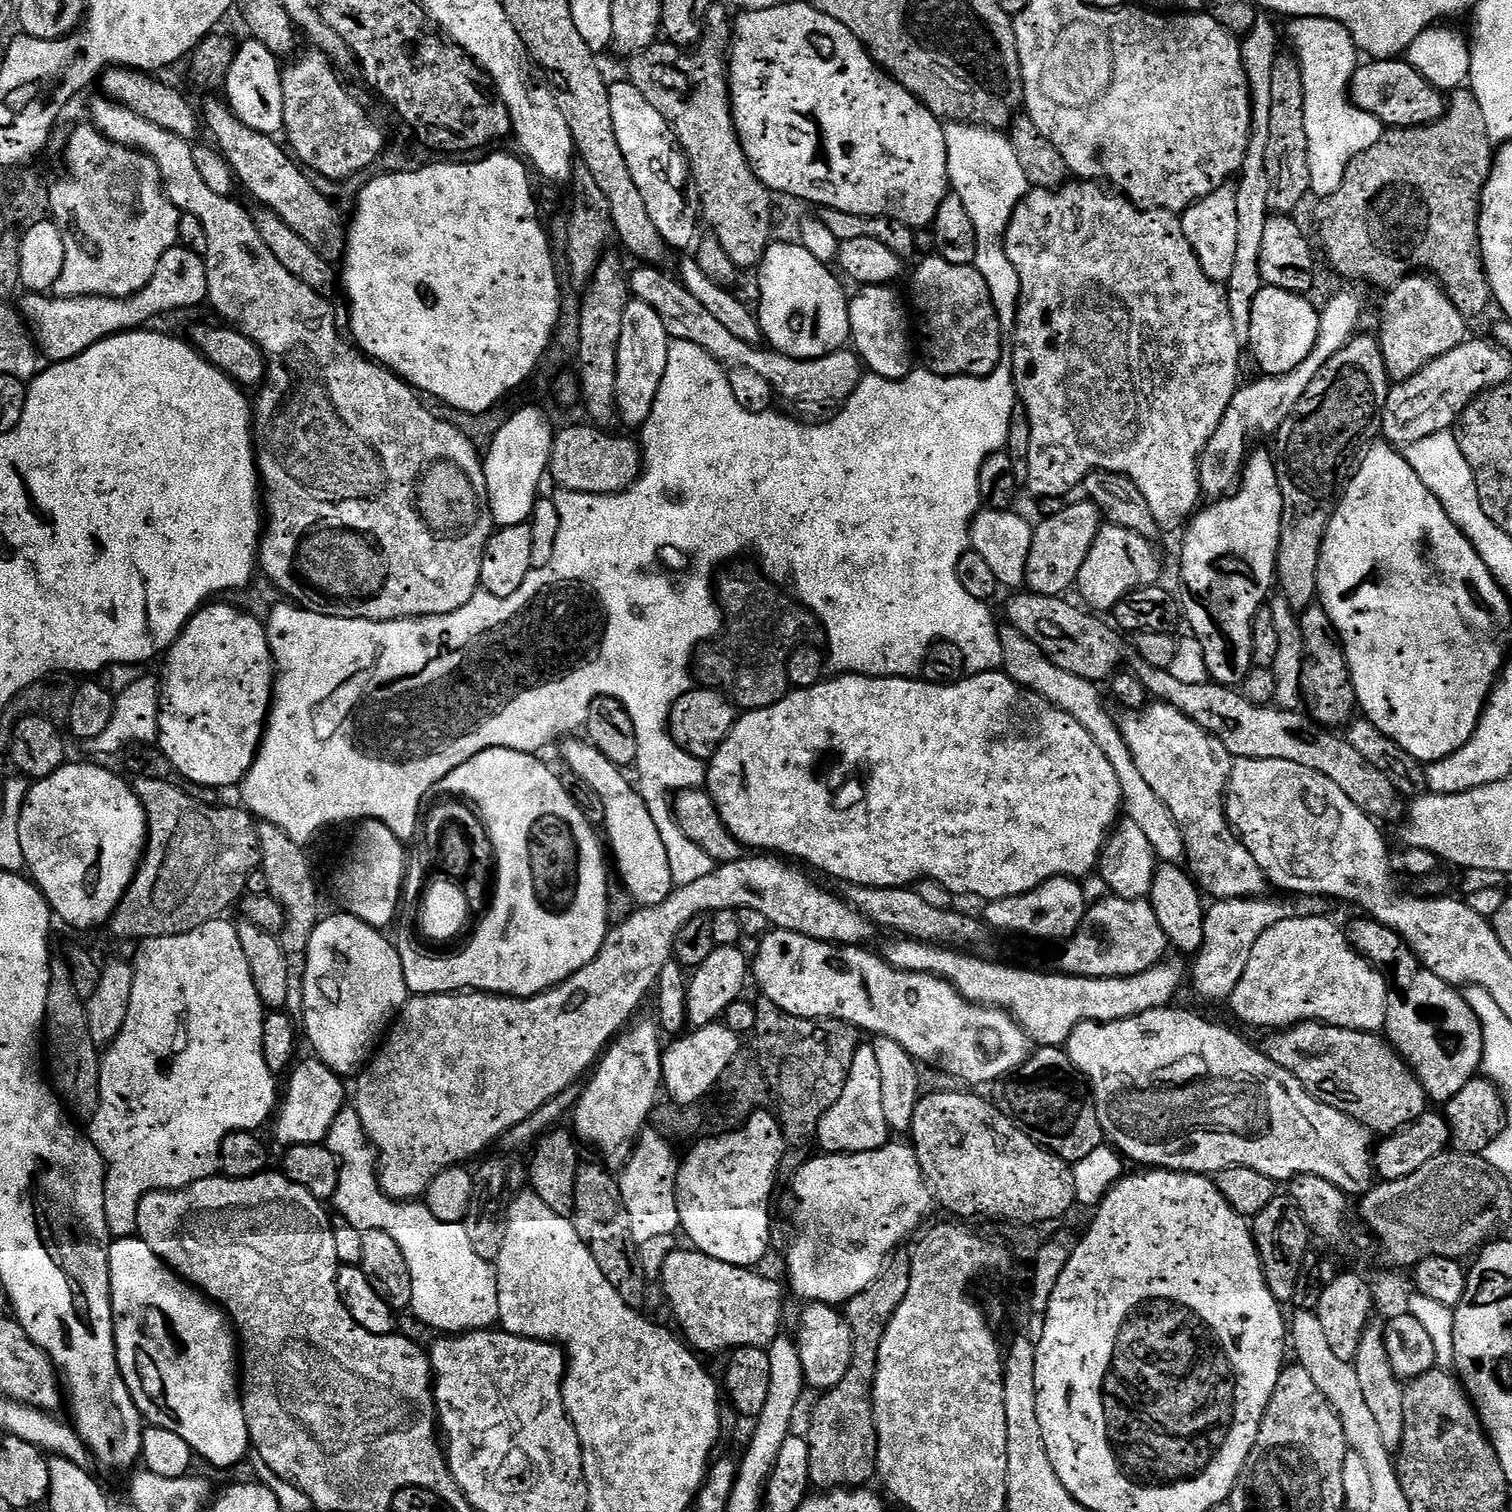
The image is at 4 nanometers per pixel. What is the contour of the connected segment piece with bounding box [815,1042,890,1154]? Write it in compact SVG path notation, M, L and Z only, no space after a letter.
M861 1043L854 1054L854 1062L850 1062L850 1074L846 1078L846 1086L842 1086L842 1098L826 1110L826 1114L818 1122L815 1143L820 1144L819 1151L824 1154L847 1154L849 1152L869 1152L878 1150L889 1143L890 1129L886 1122L886 1114L882 1111L882 1077L878 1071L878 1062L871 1043Z

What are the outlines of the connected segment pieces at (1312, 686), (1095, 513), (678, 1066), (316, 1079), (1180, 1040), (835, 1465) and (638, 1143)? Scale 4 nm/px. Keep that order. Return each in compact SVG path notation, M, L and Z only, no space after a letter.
M1317 602L1305 612L1299 613L1304 639L1304 665L1300 695L1307 711L1317 724L1329 730L1339 729L1353 719L1357 707L1356 692L1352 688L1352 675L1348 673L1348 659L1344 656L1344 646L1336 635L1336 627L1330 622L1330 614Z
M1088 499L1080 505L1065 506L1058 514L1043 517L1039 522L1041 524L1037 523L1032 530L1024 583L1027 591L1037 592L1039 596L1063 597L1067 593L1064 591L1075 585L1082 562L1086 562L1086 554L1090 554L1090 546L1094 546L1102 513L1100 507Z
M722 1022L707 1024L705 1028L697 1028L681 1035L672 1045L662 1052L663 1091L668 1092L667 1099L674 1104L699 1105L703 1096L711 1088L719 1085L722 1074L730 1062L742 1051L741 1037L735 1036Z
M317 1058L302 1060L291 1069L287 1077L288 1089L285 1092L283 1089L282 1099L274 1116L276 1140L284 1144L283 1146L324 1144L328 1139L328 1131L334 1118L338 1118L338 1114L346 1106L343 1084L345 1081Z
M1176 1007L1155 1008L1125 1020L1115 1020L1105 1024L1086 1022L1076 1027L1068 1038L1066 1045L1068 1057L1072 1059L1091 1091L1105 1141L1115 1148L1121 1157L1129 1161L1132 1159L1136 1166L1147 1166L1152 1170L1169 1172L1215 1174L1234 1166L1246 1166L1250 1170L1258 1170L1258 1174L1266 1174L1277 1182L1288 1182L1292 1177L1302 1174L1314 1174L1318 1178L1326 1178L1326 1182L1338 1186L1352 1198L1359 1198L1374 1187L1374 1133L1369 1128L1354 1122L1346 1114L1342 1114L1342 1110L1334 1110L1334 1106L1326 1106L1318 1102L1318 1098L1311 1096L1302 1086L1302 1082L1298 1082L1298 1078L1290 1074L1290 1070L1282 1070L1278 1062L1269 1058L1257 1045L1255 1048L1254 1045L1247 1044L1238 1033L1231 1032L1220 1024L1211 1024L1210 1021L1203 1020L1192 1012L1183 1012Z
M897 1250L892 1253L882 1274L866 1286L846 1305L846 1319L852 1327L852 1361L850 1370L846 1370L846 1378L838 1382L838 1386L827 1389L824 1396L816 1404L812 1412L812 1425L806 1431L808 1449L810 1450L809 1485L816 1490L855 1490L865 1487L868 1479L877 1475L876 1471L876 1427L872 1424L872 1387L878 1366L878 1350L882 1346L882 1338L894 1310L902 1306L902 1298L906 1298L906 1290L910 1290L910 1270L912 1258L907 1251Z
M645 1127L632 1145L632 1155L618 1172L622 1202L626 1206L626 1218L630 1226L633 1245L652 1244L681 1231L676 1179L680 1173L677 1150L671 1143Z

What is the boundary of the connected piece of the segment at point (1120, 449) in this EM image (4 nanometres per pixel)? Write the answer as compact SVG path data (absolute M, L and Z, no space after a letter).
M1090 180L1065 182L1059 188L1032 188L1010 218L1004 235L1004 249L1006 258L1010 258L1010 266L1018 270L1020 279L1020 305L1016 307L1016 322L1011 333L1013 336L1012 348L1010 344L1010 363L1012 377L1016 383L1016 395L1026 417L1026 487L1036 498L1064 498L1072 486L1084 482L1084 477L1092 472L1117 472L1129 476L1134 486L1142 490L1142 495L1146 497L1146 503L1161 529L1179 529L1197 511L1201 503L1199 458L1210 442L1214 430L1218 430L1238 387L1236 379L1240 376L1242 336L1234 330L1234 318L1230 318L1225 285L1212 280L1202 270L1182 230L1182 222L1177 213L1165 212L1162 208L1141 208L1133 204L1127 196L1109 190L1103 183Z

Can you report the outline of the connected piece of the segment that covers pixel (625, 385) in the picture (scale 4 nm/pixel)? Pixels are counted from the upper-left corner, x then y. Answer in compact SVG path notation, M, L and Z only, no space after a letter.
M629 299L626 314L622 314L622 338L618 342L616 370L616 410L619 423L639 429L650 418L662 374L666 374L666 358L670 337L662 318L641 300Z

